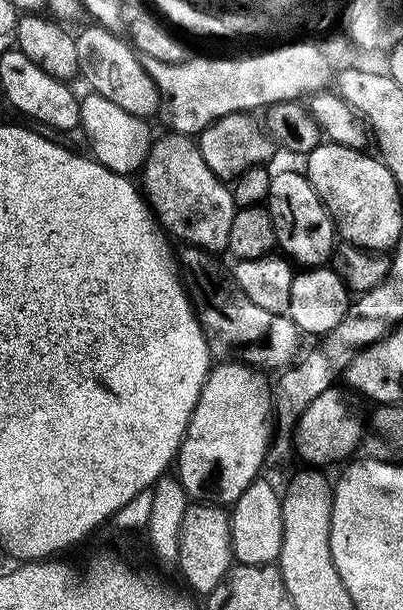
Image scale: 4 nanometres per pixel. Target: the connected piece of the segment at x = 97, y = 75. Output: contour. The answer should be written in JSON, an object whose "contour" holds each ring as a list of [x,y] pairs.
{"contour":[[[89,23],[82,33],[76,34],[75,48],[79,54],[79,67],[77,68],[80,80],[89,84],[92,92],[103,95],[103,99],[111,99],[127,111],[127,115],[135,115],[146,119],[158,116],[161,104],[159,91],[155,83],[151,83],[151,75],[143,71],[143,63],[136,49],[124,36],[105,29],[102,25]]]}

